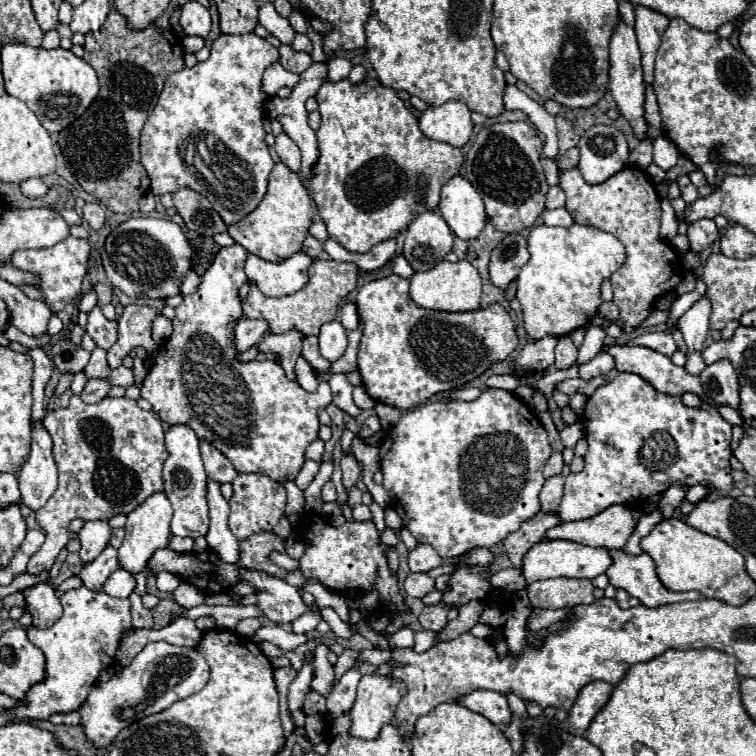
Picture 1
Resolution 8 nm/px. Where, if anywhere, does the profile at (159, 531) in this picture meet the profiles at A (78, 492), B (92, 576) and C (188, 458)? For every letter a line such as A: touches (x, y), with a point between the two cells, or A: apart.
A: touches (143, 502)
B: touches (117, 558)
C: touches (172, 510)

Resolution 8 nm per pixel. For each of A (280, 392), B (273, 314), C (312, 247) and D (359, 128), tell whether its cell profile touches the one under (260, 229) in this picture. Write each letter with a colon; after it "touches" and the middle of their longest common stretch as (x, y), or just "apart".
A: touches (243, 247)
B: apart
C: touches (303, 241)
D: touches (308, 192)

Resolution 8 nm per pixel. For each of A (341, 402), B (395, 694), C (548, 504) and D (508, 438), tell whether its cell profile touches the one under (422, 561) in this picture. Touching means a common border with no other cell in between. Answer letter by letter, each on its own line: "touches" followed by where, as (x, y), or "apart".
A: apart
B: apart
C: apart
D: touches (433, 547)

